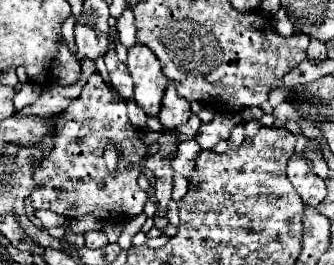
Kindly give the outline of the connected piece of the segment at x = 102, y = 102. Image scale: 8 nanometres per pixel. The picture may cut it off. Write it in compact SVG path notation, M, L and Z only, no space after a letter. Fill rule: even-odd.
M94 73L84 85L78 98L60 115L54 127L54 147L40 165L32 171L36 189L32 191L34 209L50 209L64 217L94 215L104 221L124 219L126 215L140 215L146 203L146 193L138 187L140 162L146 155L142 135L128 121L126 101L112 93L110 85ZM106 131L106 133L104 133ZM111 141L120 149L118 171L108 175L102 161L104 145Z

